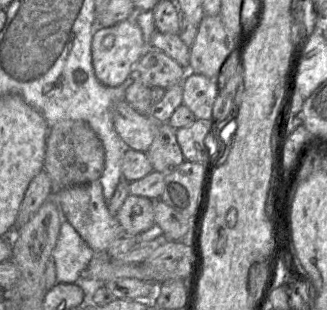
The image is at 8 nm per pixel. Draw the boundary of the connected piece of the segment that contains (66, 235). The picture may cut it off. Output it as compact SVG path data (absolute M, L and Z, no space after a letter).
M52 194L49 199L56 203L61 218L58 241L51 257L56 266L57 283L79 282L96 252L67 221L56 195Z

